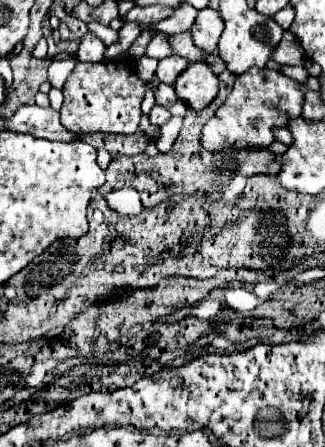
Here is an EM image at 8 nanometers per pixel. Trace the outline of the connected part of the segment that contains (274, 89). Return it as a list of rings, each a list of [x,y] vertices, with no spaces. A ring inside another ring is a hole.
[[[252,68],[236,78],[234,88],[224,100],[224,104],[216,110],[214,118],[210,118],[208,124],[204,126],[202,148],[214,152],[214,150],[222,150],[224,146],[236,146],[236,148],[268,146],[270,142],[274,142],[272,128],[286,126],[288,118],[298,116],[302,110],[302,102],[304,102],[304,94],[298,90],[296,80],[284,76],[278,70]],[[258,122],[262,122],[262,140],[260,140],[260,132],[254,128]]]

